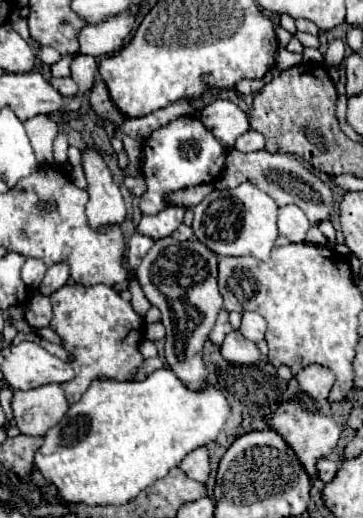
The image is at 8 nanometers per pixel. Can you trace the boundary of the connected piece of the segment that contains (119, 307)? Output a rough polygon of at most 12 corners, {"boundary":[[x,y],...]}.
{"boundary":[[108,285],[50,295],[50,327],[74,355],[76,403],[92,381],[126,381],[144,319]]}

